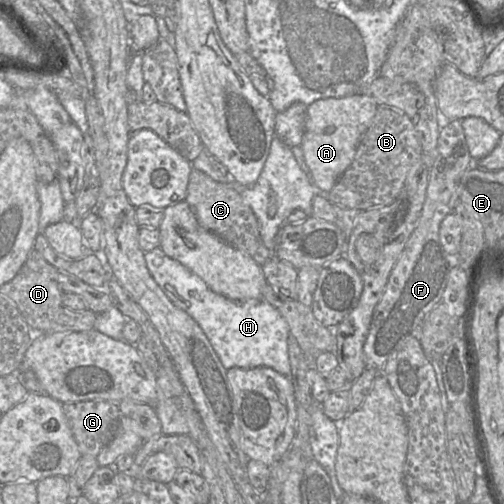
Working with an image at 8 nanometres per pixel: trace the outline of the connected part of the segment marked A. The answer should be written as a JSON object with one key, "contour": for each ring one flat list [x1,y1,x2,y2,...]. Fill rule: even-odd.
{"contour":[[361,93,342,98,319,99,307,107,305,130,300,146,311,178,321,190,329,193,339,177,351,165,377,107,374,100]]}

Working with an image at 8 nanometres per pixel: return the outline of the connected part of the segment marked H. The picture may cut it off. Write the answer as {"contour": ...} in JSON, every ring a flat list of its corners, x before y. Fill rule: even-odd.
{"contour":[[161,247,145,252,144,258,153,279,175,306,184,310,199,324,225,368,268,367,293,380,288,350,290,328,277,308,263,299,255,302,236,302,214,292,198,275,169,257]]}

